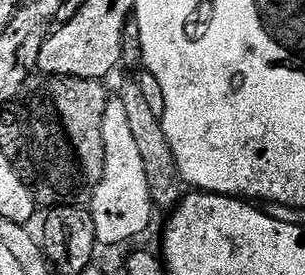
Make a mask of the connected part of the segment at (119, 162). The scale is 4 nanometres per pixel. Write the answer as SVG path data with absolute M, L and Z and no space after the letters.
M117 99L108 100L105 107L105 175L89 199L93 227L97 227L97 242L103 245L123 245L139 237L151 225L153 206L149 195L149 179L145 179L145 162L137 147L125 106Z

